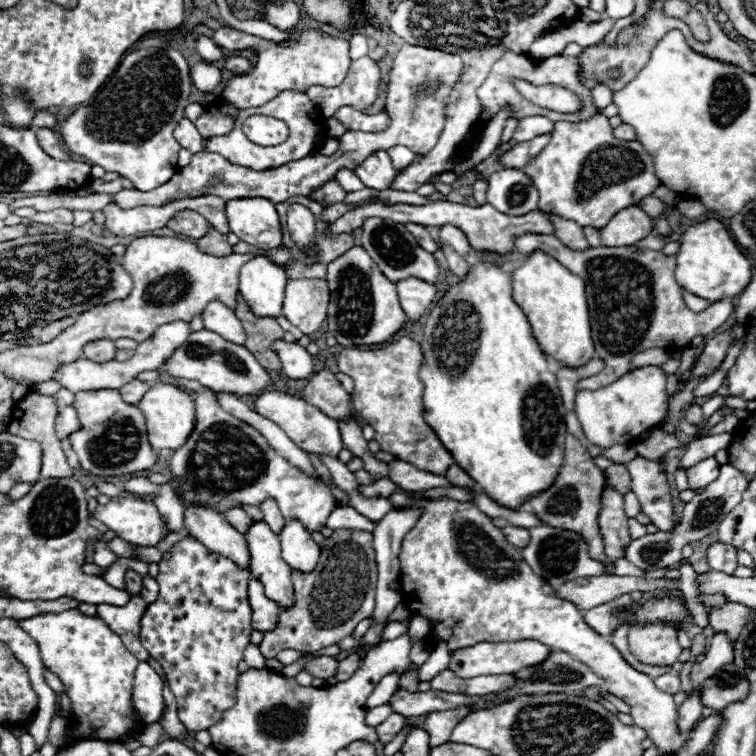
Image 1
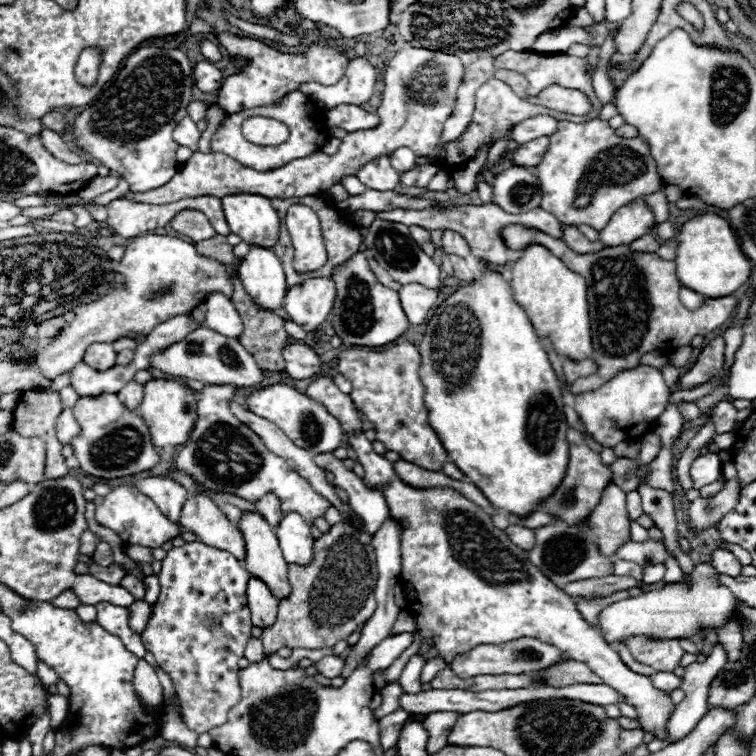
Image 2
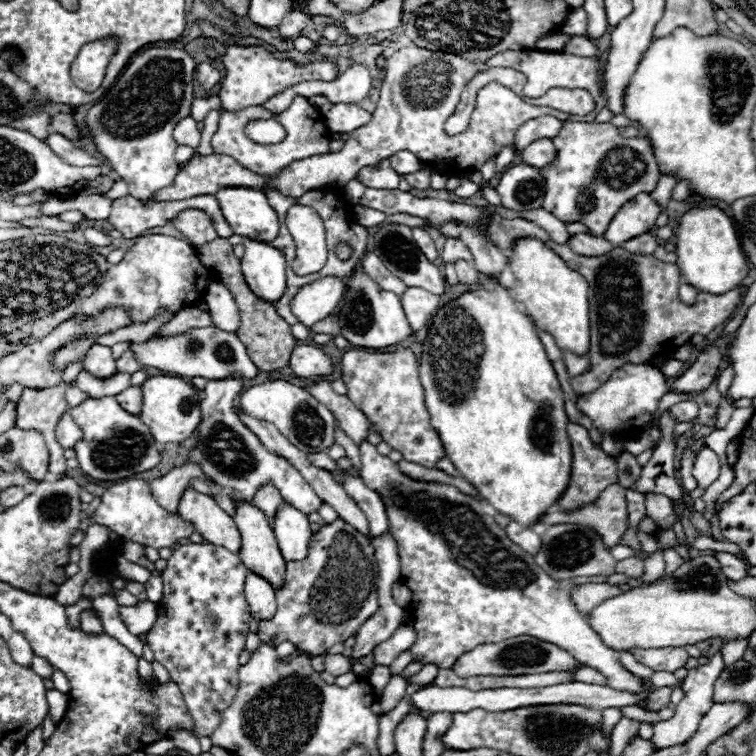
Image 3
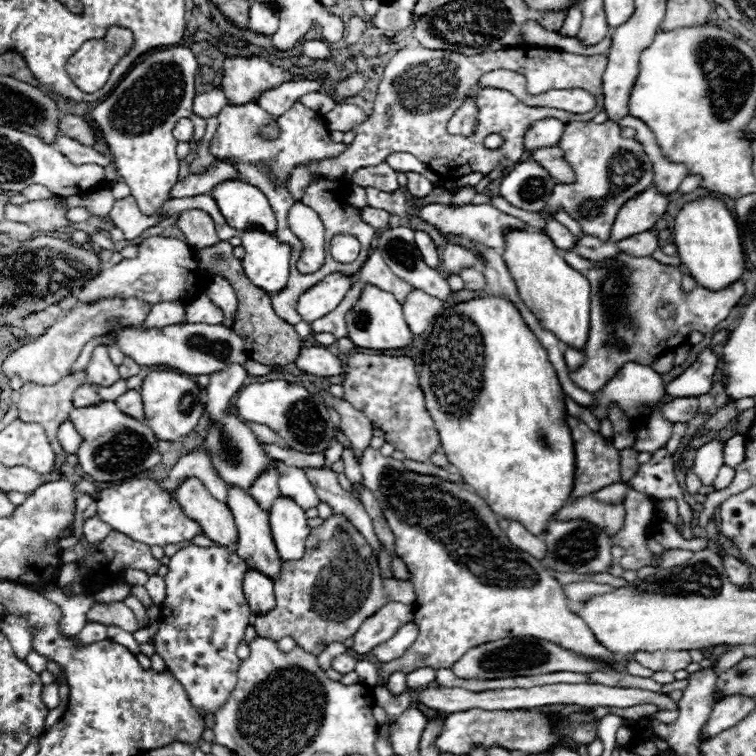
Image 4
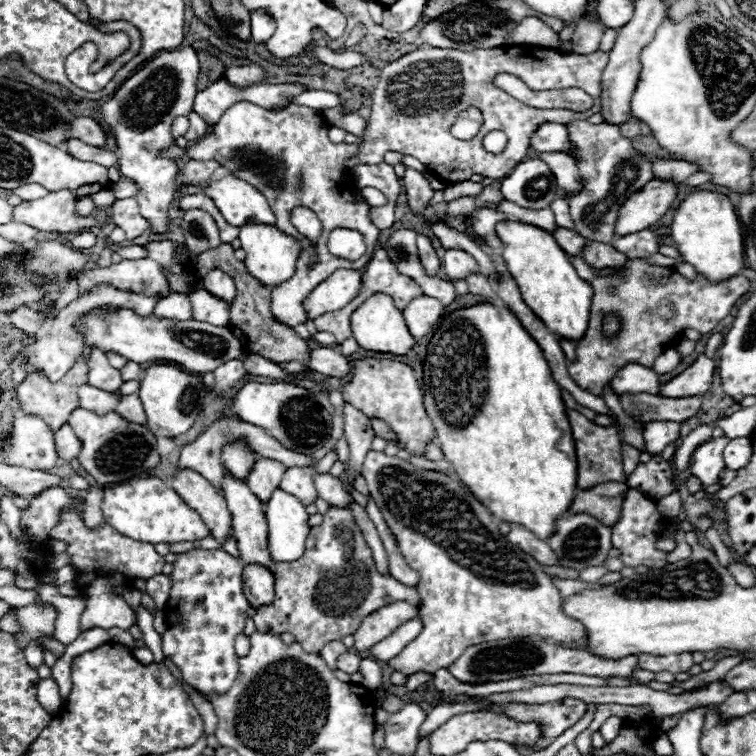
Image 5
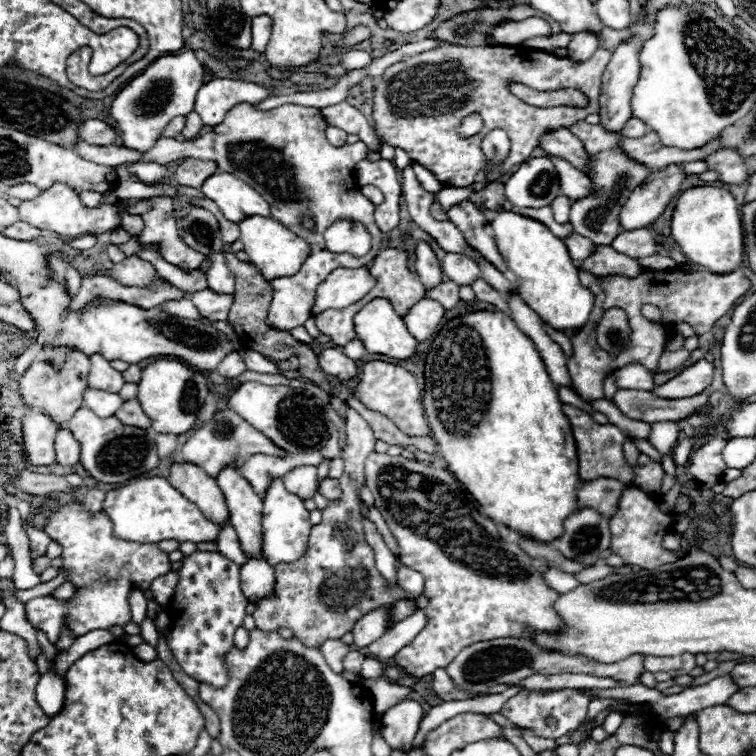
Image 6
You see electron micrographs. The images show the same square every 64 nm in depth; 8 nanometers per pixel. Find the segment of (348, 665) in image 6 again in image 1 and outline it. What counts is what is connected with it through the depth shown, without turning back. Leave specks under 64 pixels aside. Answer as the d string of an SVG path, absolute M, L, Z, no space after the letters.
M322 656L322 658L310 660L306 670L312 672L314 678L332 678L338 670L338 660L332 656Z

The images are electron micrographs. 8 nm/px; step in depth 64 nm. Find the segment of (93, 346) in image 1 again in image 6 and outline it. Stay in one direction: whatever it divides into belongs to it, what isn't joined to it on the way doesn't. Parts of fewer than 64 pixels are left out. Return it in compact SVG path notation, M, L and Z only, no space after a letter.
M92 356L92 370L90 370L90 378L88 378L88 386L90 388L102 388L106 392L120 392L120 388L124 386L124 378L118 370L114 370L110 366L108 360L104 360L102 356Z

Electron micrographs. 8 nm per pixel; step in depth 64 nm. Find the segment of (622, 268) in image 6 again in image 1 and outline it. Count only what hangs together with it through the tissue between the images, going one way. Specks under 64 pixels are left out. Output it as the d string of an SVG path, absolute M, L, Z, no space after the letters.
M550 214L552 222L554 222L554 236L558 240L562 240L564 246L572 248L572 250L586 250L590 248L590 244L586 242L586 236L582 232L582 226L578 226L574 220L564 220L564 218L558 218L554 214Z

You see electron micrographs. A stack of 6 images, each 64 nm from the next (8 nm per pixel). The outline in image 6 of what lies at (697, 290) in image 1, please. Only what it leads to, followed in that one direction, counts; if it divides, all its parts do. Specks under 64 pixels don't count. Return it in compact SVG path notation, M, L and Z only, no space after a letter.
M690 186L676 200L676 208L672 212L672 238L692 264L704 266L714 274L732 272L740 266L744 254L740 206L726 188Z

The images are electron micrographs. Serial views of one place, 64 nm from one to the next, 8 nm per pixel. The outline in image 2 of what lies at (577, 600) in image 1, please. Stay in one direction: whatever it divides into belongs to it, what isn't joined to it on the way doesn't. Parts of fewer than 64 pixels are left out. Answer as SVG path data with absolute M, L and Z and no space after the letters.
M610 574L604 578L589 578L570 582L564 586L564 592L576 600L578 596L606 596L616 590L628 590L632 586L642 586L642 582L636 582L630 576Z

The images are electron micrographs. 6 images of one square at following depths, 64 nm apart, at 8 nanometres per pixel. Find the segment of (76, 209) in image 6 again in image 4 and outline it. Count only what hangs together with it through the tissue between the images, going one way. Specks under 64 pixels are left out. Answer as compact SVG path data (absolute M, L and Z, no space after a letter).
M52 196L46 200L34 200L20 206L6 204L6 220L12 222L24 222L32 224L34 228L42 232L58 232L72 226L72 222L66 218L68 208L62 206L66 196Z

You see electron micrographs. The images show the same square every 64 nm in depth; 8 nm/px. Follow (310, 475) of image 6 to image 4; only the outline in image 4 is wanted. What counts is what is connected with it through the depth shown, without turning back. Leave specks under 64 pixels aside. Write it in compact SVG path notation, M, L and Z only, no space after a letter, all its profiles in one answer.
M278 462L278 470L280 470L280 492L284 496L290 496L294 500L298 500L298 504L308 510L314 508L320 500L314 492L314 486L310 484L310 480L306 478L302 468L294 468L294 466L284 466L282 462Z

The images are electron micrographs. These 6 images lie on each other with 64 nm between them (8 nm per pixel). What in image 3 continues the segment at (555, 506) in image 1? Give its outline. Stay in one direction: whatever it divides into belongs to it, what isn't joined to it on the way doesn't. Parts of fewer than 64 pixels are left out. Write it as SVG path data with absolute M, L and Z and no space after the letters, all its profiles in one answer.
M568 422L566 426L568 434L570 434L570 442L572 442L572 476L570 476L570 484L566 488L566 492L562 494L562 498L558 500L558 506L562 510L574 510L586 502L594 502L598 498L598 494L618 482L618 466L616 466L616 458L614 456L608 456L600 446L596 446L592 440L590 440L590 434L584 426L580 424L574 424L574 422Z

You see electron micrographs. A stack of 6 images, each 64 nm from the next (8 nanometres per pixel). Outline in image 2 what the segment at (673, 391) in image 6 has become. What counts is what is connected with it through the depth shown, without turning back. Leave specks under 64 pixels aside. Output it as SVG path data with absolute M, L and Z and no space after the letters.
M716 336L702 350L702 354L696 360L696 364L684 376L680 376L678 386L682 390L702 386L702 384L710 382L714 376L720 376L722 374L722 366L724 366L724 338Z

